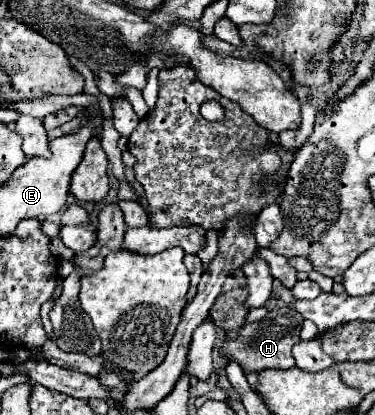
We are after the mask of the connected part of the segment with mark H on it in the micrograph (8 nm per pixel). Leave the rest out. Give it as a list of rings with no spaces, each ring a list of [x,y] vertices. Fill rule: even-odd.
[[[276,307],[268,311],[262,321],[244,325],[236,339],[224,339],[224,343],[218,347],[220,357],[224,357],[226,361],[236,361],[244,373],[294,367],[292,347],[300,341],[300,325],[302,317],[296,311],[292,311],[290,307]]]

